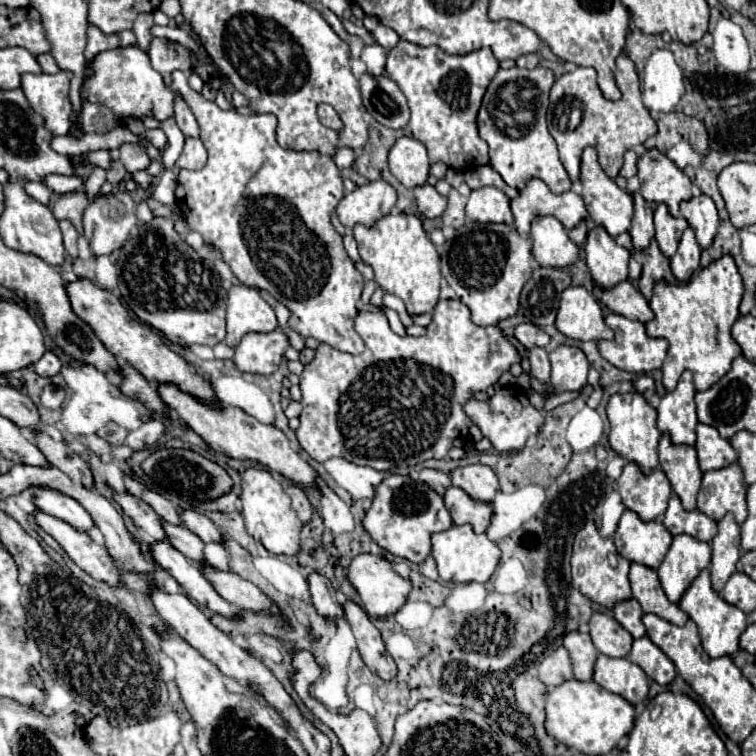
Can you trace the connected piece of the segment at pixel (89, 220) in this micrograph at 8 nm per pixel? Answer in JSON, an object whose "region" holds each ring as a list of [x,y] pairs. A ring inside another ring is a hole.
{"region":[[[128,192],[98,196],[84,212],[84,236],[94,256],[122,248],[136,224],[136,204]]]}

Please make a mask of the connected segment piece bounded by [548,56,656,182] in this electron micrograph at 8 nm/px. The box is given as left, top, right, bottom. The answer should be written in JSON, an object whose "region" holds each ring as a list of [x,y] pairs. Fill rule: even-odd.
{"region":[[[618,56],[614,75],[618,77],[618,86],[622,92],[618,102],[606,100],[602,96],[596,84],[594,68],[576,68],[574,72],[564,74],[558,84],[554,84],[548,108],[548,130],[558,144],[560,162],[564,164],[572,182],[578,182],[580,178],[580,154],[584,146],[596,148],[604,172],[616,178],[622,168],[624,152],[656,134],[656,122],[642,104],[640,78],[636,74],[634,62],[628,56]]]}

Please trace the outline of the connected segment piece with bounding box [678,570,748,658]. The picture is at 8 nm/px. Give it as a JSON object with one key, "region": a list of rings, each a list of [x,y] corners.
{"region":[[[704,570],[692,584],[690,588],[684,592],[680,604],[678,604],[688,616],[690,620],[696,622],[700,638],[702,638],[702,648],[706,650],[706,654],[710,654],[710,658],[722,658],[722,656],[730,656],[734,652],[740,650],[738,646],[738,638],[742,634],[742,630],[746,630],[746,614],[742,610],[738,610],[736,606],[728,604],[724,598],[720,598],[720,594],[716,594],[710,586],[710,572]]]}

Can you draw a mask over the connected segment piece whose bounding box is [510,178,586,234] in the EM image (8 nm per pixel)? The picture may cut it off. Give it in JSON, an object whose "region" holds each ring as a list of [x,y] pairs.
{"region":[[[534,178],[526,184],[524,190],[520,190],[518,198],[512,202],[514,212],[514,226],[520,234],[526,234],[530,230],[530,222],[536,216],[554,216],[558,218],[566,230],[572,230],[586,218],[586,208],[582,198],[576,192],[566,194],[554,194],[542,180]]]}

